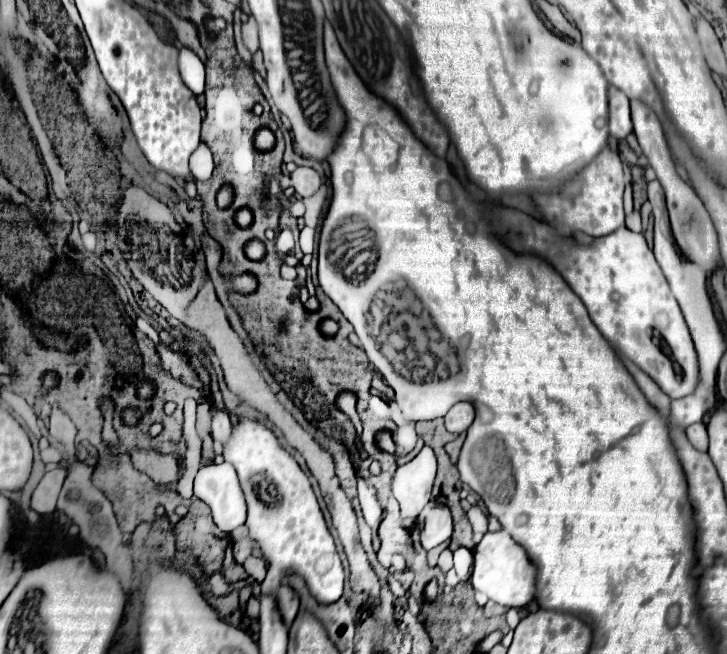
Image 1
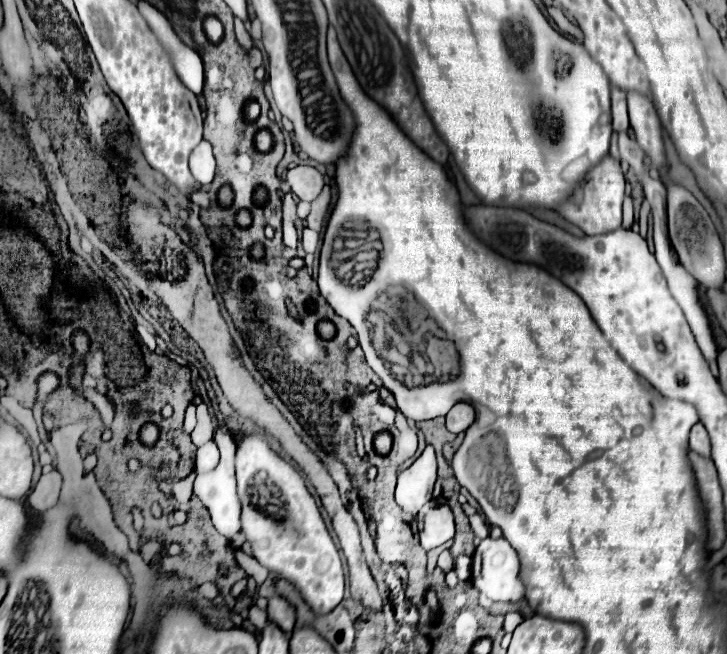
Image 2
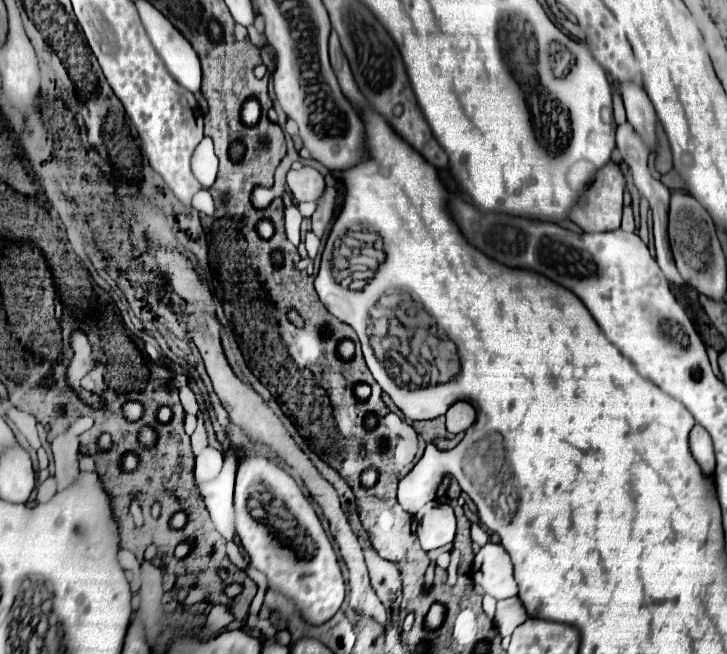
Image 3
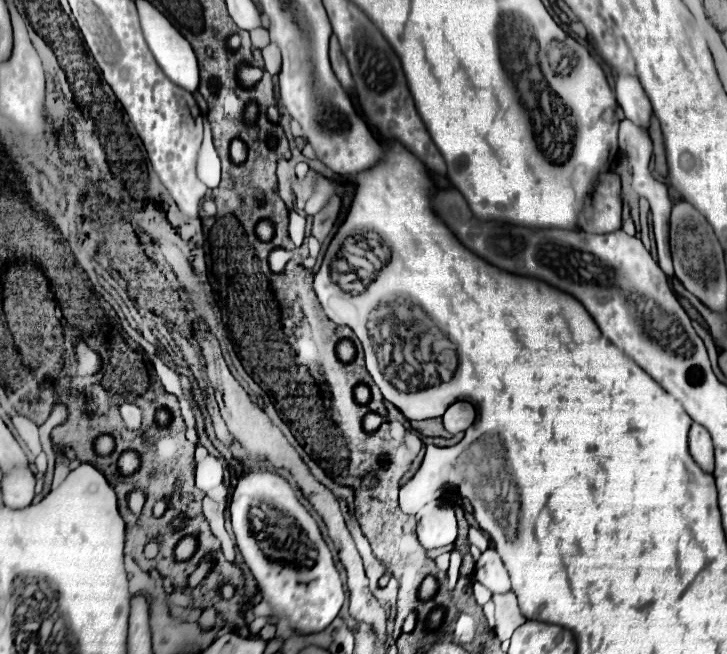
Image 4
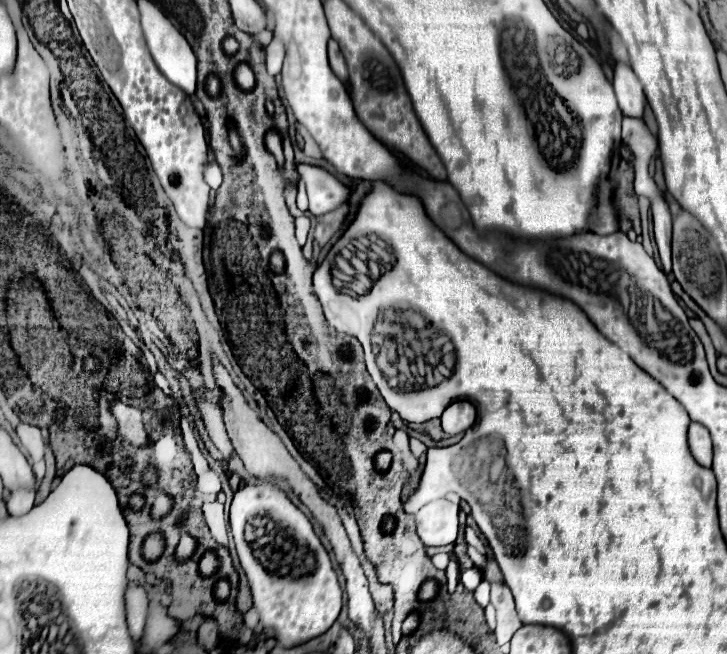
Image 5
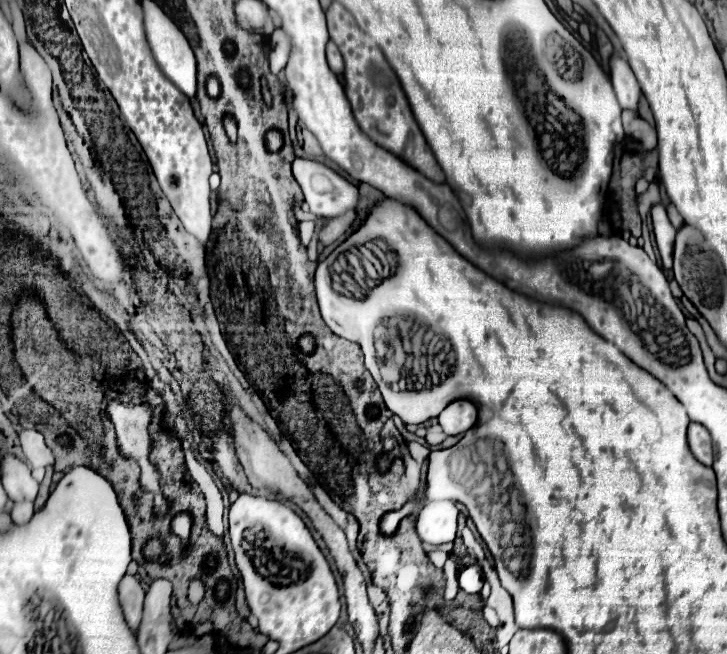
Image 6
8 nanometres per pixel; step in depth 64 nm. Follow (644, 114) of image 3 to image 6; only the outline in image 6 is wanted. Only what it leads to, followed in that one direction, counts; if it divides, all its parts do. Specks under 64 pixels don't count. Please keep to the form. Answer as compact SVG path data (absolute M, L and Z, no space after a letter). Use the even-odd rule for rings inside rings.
M610 56L610 78L618 96L618 102L624 110L638 110L638 98L640 98L640 86L636 82L636 76L632 74L628 62L624 62L618 56Z

